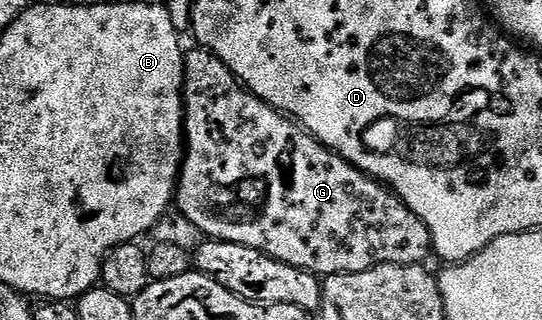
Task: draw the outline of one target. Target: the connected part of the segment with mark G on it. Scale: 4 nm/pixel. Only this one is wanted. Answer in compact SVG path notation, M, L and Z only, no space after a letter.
M201 47L187 52L186 79L182 87L182 111L184 114L184 156L182 168L178 175L176 190L176 209L183 213L206 239L240 243L244 247L252 247L256 251L266 253L272 259L280 259L280 263L288 263L297 269L316 273L323 278L336 273L359 273L375 269L378 265L422 265L426 256L432 253L432 238L428 227L416 216L410 208L389 188L379 187L361 169L350 165L338 153L333 153L327 145L321 145L307 129L302 128L297 121L283 115L266 101L260 100L249 89L243 87L234 72L221 61L215 53Z

